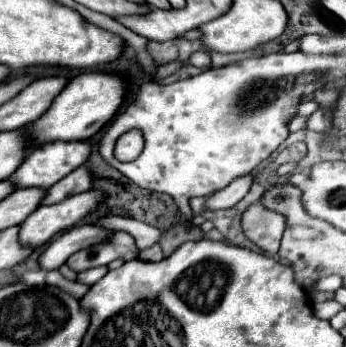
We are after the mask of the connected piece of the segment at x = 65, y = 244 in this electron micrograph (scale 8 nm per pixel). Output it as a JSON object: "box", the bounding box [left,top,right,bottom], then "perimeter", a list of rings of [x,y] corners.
{"box":[39,225,112,271],"perimeter":[[[77,225],[73,229],[63,231],[59,237],[49,241],[45,251],[39,255],[39,267],[45,271],[59,269],[73,253],[85,249],[93,243],[105,241],[112,234],[107,229],[99,229],[95,225]]]}

